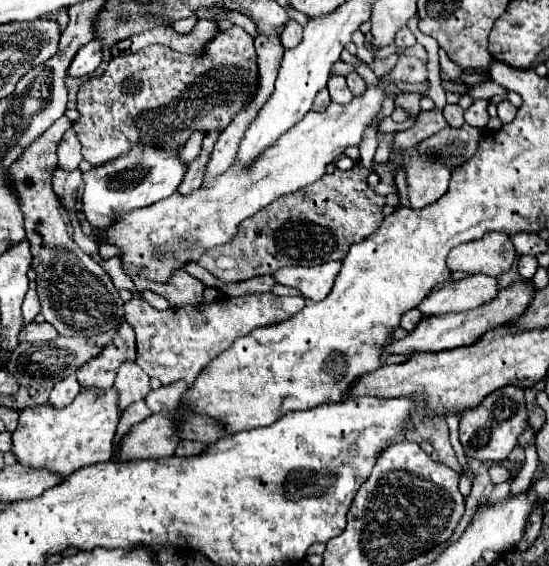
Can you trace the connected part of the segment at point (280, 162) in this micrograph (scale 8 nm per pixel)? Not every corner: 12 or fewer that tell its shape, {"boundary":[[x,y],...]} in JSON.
{"boundary":[[400,55],[350,103],[310,111],[252,171],[122,215],[106,235],[130,277],[168,281],[276,197],[360,145]]}

